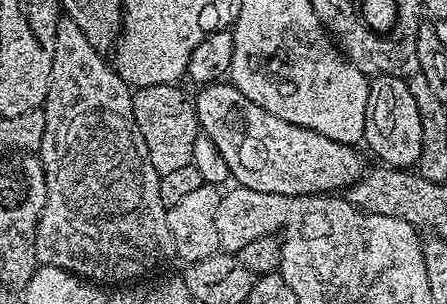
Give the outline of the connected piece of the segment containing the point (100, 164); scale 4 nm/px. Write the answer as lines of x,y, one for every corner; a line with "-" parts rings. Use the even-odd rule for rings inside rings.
67,16
61,17
56,24
56,39
54,40
54,68
50,68
50,88
46,92
46,100
42,107
46,116
46,132
42,135
42,144
38,151
38,157
44,175
46,176
46,192
48,199
46,206
42,208
42,216
38,220
36,229
36,260
41,266
53,266
62,268
71,274
77,274
80,278
97,284
132,284
145,276
151,275
155,266
160,266
169,257
175,255
174,236
170,236
170,228
166,224
168,211
162,204
162,196
158,196
158,184
160,173
150,164
150,152
146,148
146,140
142,140
142,132
134,120
134,108
132,107
133,91
127,82
121,80
111,65
104,63
105,55
95,50
82,36
82,28
74,24

